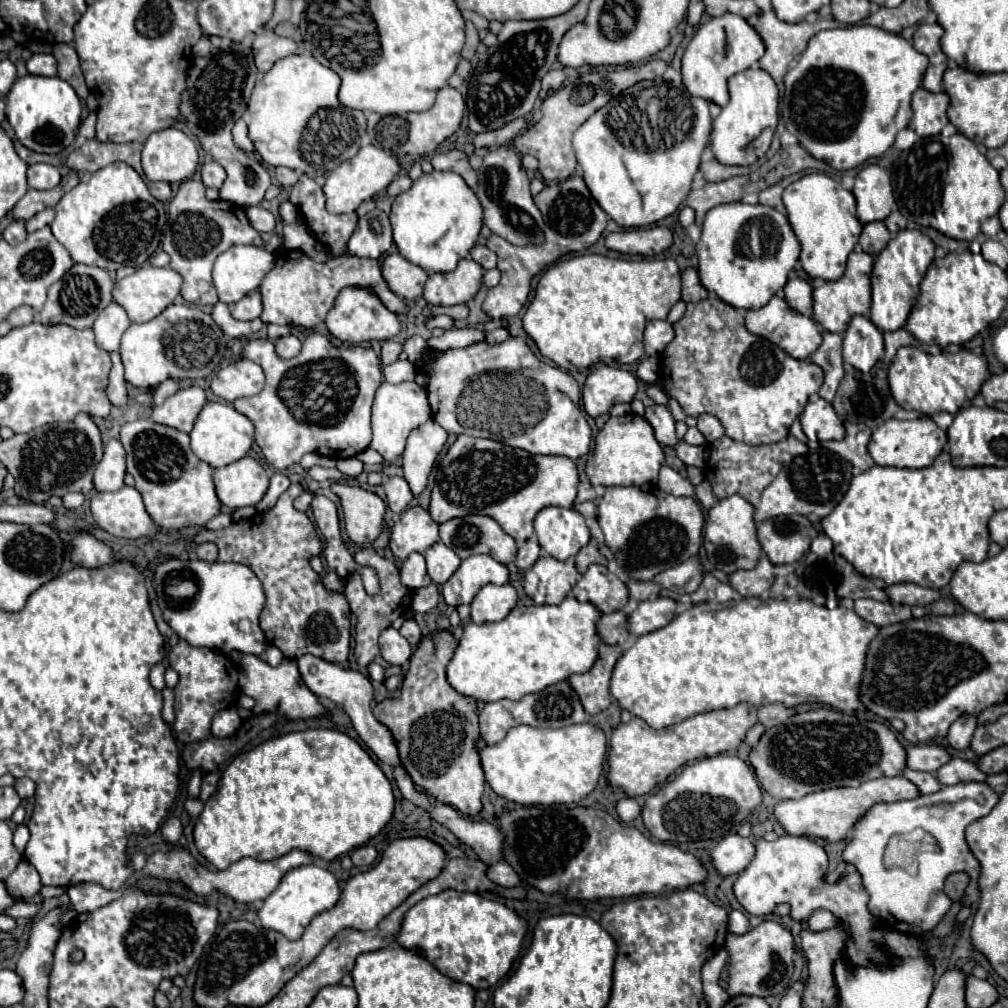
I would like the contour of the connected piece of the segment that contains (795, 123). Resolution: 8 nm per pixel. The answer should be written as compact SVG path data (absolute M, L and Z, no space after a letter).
M864 24L822 30L810 38L798 62L784 76L784 98L780 106L784 126L814 158L828 162L836 170L852 170L868 158L882 156L894 144L896 134L910 124L910 98L922 82L926 66L928 58L916 52L908 40L882 28Z

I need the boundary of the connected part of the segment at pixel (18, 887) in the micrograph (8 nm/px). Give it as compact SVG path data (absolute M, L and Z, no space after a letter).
M22 860L18 864L18 868L12 872L10 878L6 878L6 890L12 898L16 900L32 900L36 898L36 894L40 892L42 884L40 884L40 874L34 870L34 866L26 860Z

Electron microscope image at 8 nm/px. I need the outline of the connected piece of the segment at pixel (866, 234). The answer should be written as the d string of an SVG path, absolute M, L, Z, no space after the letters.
M870 222L862 228L860 234L860 246L864 252L876 256L882 252L882 248L886 246L886 242L890 240L890 232L886 230L884 222Z

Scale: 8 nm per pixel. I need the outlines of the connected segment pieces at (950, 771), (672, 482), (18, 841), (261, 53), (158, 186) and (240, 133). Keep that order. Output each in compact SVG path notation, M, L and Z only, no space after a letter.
M952 758L948 764L940 766L936 772L940 784L958 784L958 782L984 782L986 774L978 770L976 764L960 758Z
M666 464L660 468L658 488L672 496L694 496L694 486Z
M18 824L16 830L14 830L14 846L16 846L20 852L24 852L24 846L26 846L26 842L28 842L28 838L30 838L28 828L26 828L24 824Z
M264 28L256 34L254 40L254 58L256 58L256 66L260 72L268 72L276 60L286 58L290 54L294 54L298 48L298 44L292 38L282 38L276 36L272 30Z
M148 182L148 188L154 194L154 198L158 198L160 202L170 200L170 196L172 196L172 190L170 190L168 182Z
M238 120L238 122L236 122L232 134L234 134L234 142L236 142L240 148L244 148L246 152L254 152L254 144L252 144L252 140L248 138L248 126L246 126L244 120Z

